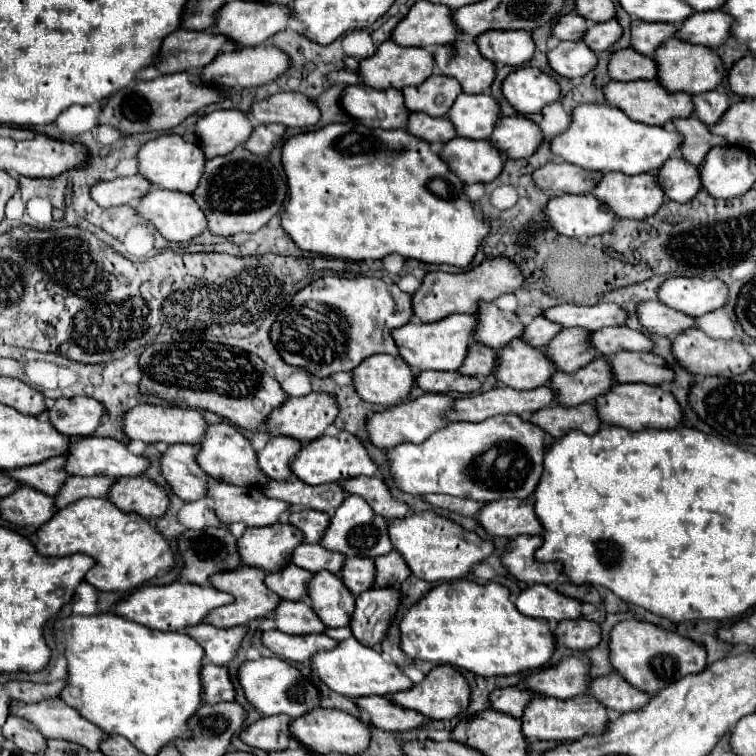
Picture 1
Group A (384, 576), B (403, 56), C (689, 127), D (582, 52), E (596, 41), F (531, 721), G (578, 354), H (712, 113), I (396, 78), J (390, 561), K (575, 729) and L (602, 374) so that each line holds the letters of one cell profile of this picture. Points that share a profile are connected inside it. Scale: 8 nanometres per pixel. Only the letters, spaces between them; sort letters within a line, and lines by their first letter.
A J
B I
C
D
E
F K
G
H
L

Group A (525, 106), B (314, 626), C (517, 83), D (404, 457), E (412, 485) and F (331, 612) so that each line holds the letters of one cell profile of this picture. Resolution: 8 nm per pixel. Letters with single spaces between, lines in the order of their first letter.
A C
B
D E
F

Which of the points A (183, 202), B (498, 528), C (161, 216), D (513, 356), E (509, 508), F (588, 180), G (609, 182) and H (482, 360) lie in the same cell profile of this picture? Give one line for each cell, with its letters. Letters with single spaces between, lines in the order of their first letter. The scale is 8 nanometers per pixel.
A C
B E
D
F
G
H

